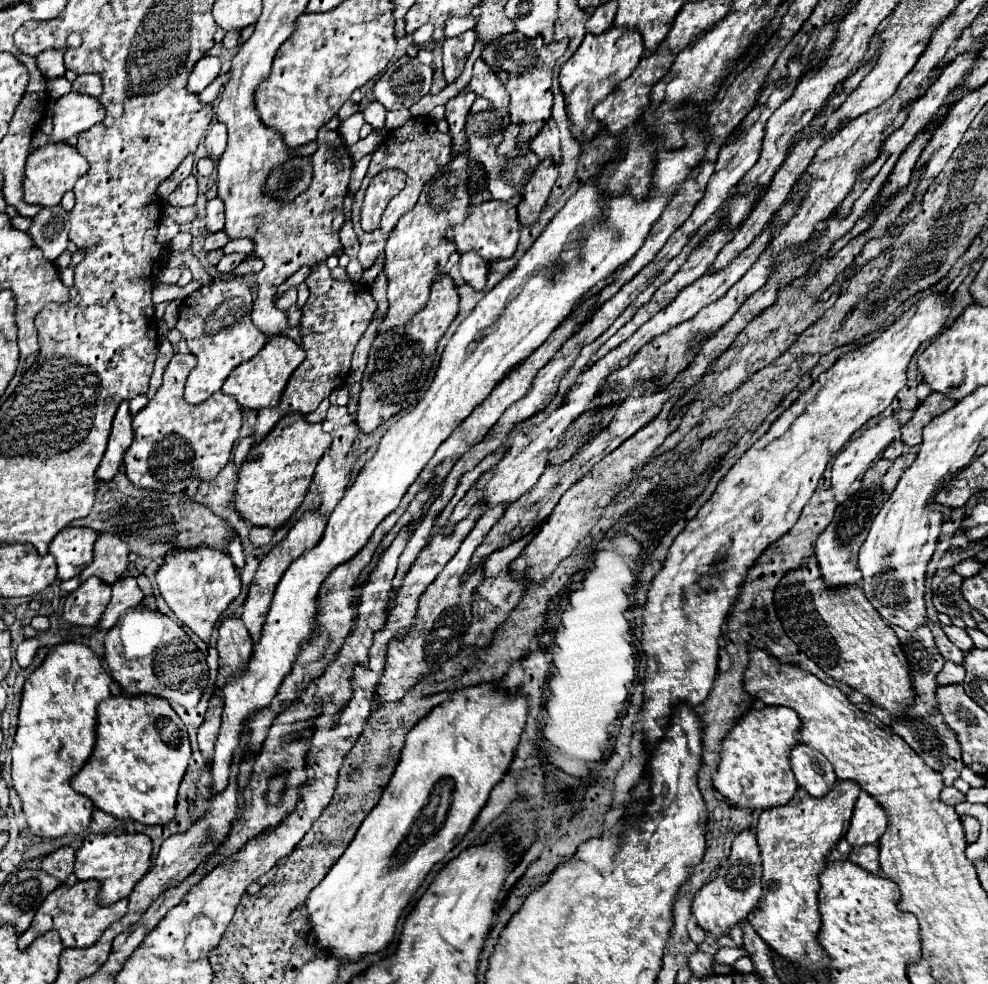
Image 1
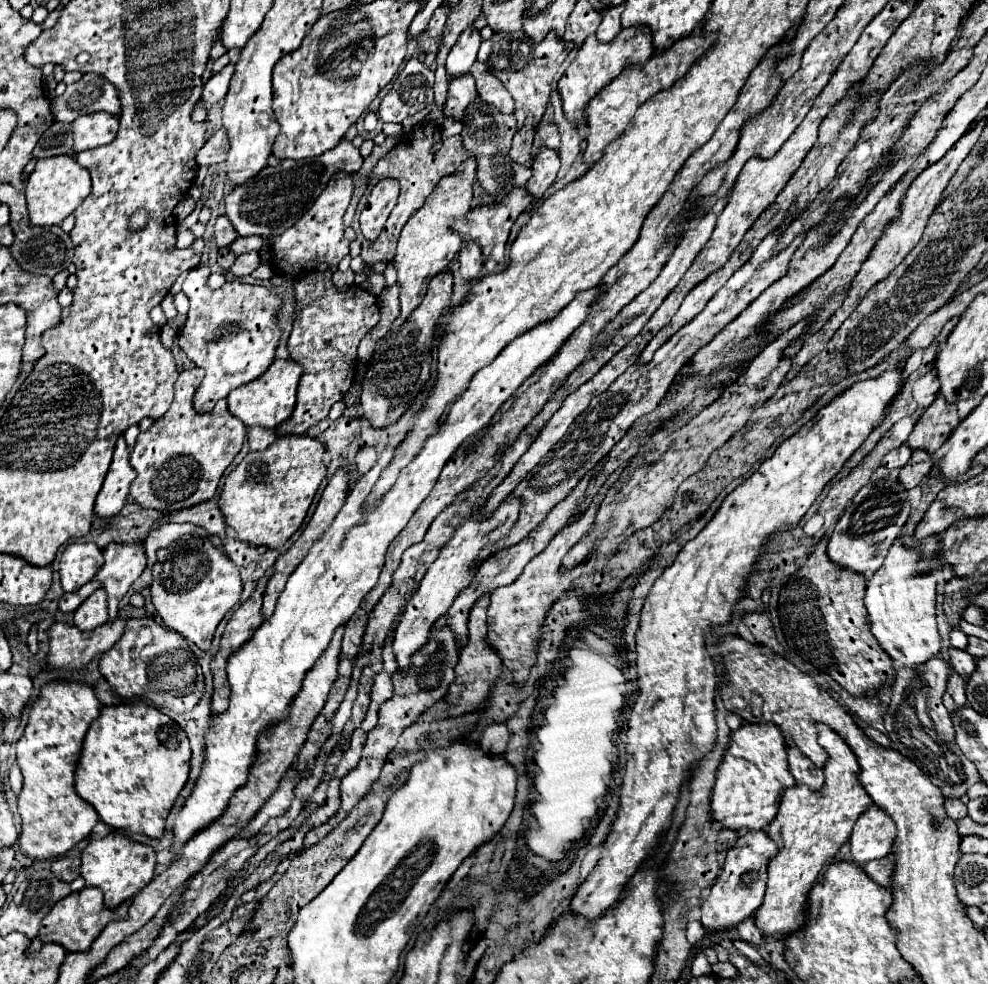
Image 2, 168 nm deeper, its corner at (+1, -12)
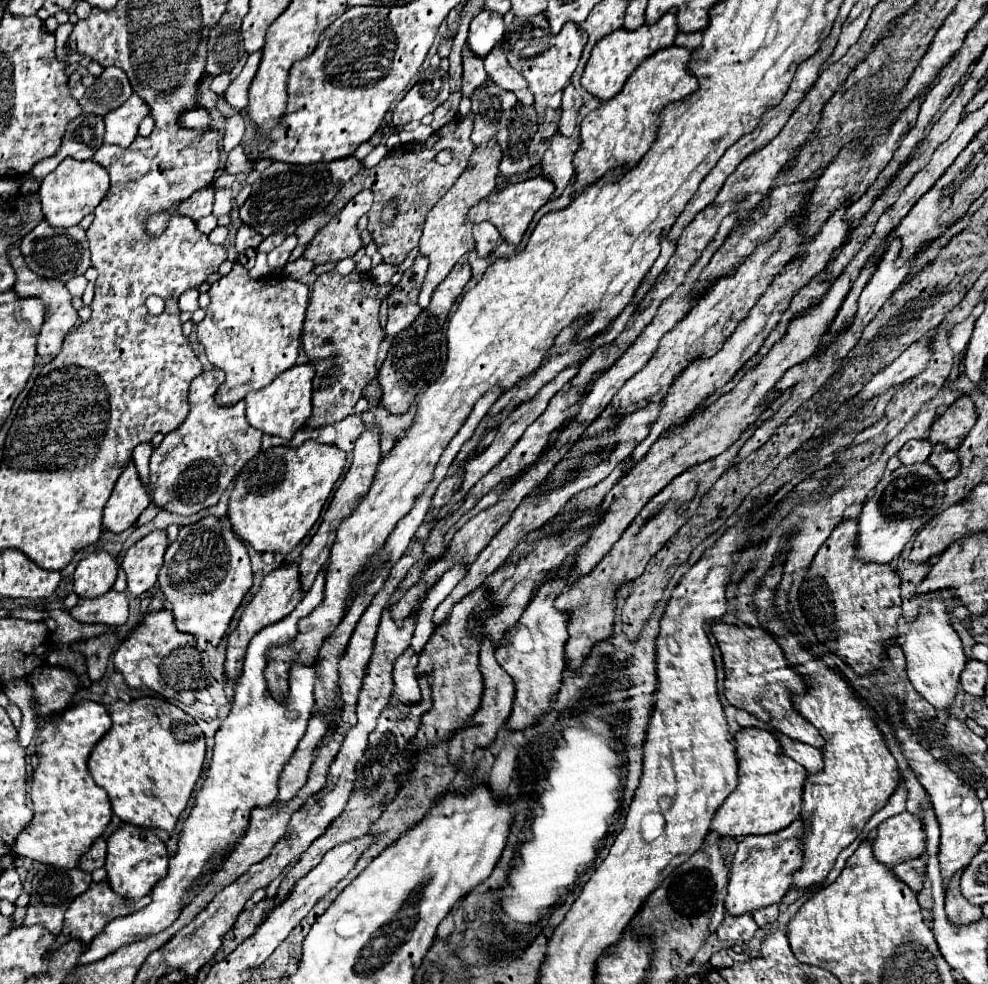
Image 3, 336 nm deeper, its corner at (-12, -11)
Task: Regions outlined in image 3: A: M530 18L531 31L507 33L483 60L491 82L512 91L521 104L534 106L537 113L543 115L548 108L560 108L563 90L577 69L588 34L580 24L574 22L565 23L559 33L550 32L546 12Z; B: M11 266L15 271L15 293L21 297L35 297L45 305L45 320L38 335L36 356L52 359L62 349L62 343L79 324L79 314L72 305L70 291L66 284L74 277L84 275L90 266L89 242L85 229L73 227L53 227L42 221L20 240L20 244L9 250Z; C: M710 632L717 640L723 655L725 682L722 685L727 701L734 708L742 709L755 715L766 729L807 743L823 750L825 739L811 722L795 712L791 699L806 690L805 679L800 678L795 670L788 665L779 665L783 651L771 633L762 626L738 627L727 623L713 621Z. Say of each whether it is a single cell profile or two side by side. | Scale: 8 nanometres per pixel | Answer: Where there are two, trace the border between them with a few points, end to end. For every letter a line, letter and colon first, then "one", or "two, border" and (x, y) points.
A: two, border (500, 44), (508, 62), (525, 79), (529, 90), (534, 96), (534, 105)
B: two, border (17, 246), (24, 262), (36, 274), (46, 278), (58, 278), (65, 284)
C: one

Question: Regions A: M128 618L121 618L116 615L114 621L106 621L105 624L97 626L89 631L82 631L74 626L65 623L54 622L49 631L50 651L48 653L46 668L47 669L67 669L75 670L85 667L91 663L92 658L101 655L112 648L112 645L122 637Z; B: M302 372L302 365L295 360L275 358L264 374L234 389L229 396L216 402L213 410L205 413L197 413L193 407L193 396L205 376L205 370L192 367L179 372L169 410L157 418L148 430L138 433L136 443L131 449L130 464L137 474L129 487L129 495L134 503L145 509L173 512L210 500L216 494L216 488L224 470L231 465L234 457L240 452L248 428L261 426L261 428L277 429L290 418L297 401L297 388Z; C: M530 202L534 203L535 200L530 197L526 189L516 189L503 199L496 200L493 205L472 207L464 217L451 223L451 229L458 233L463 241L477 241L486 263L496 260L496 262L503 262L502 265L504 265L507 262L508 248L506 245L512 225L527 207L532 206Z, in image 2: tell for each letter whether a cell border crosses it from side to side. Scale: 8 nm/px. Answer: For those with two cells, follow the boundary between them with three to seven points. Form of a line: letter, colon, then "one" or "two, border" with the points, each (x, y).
A: one
B: two, border (225, 398), (227, 409), (247, 428)
C: one

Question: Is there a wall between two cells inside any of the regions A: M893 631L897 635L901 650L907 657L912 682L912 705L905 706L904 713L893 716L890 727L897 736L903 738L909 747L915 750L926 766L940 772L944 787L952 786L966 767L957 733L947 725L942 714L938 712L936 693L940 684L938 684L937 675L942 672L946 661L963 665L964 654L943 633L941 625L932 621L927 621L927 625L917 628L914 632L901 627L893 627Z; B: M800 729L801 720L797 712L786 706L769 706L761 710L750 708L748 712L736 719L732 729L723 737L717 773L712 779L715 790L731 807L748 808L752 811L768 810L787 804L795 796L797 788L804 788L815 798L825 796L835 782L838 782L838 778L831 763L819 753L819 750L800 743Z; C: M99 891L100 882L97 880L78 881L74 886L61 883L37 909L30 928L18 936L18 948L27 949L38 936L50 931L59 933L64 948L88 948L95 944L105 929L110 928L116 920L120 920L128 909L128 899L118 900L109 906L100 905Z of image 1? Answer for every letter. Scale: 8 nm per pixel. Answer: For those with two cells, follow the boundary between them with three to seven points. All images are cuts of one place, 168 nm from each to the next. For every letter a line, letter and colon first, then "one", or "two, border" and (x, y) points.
A: two, border (927, 625), (939, 653), (946, 660)
B: two, border (799, 743), (788, 752), (788, 759), (792, 774), (800, 787)
C: one

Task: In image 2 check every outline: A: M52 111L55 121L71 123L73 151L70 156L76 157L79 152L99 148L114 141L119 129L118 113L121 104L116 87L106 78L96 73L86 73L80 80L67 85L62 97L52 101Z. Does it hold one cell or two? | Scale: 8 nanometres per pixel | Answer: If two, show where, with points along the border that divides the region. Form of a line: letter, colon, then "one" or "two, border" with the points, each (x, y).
A: two, border (116, 115), (108, 111), (97, 111), (79, 114), (70, 122)

